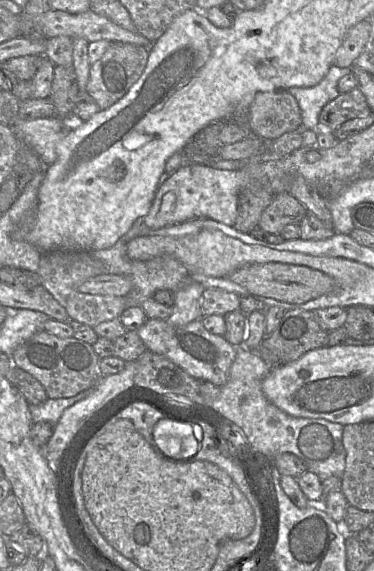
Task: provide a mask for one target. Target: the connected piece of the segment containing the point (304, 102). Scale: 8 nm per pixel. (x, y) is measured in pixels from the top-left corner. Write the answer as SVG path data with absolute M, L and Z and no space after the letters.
M334 64L326 76L311 87L291 87L287 91L297 100L302 114L302 129L318 130L319 115L323 107L340 93L337 83L340 78L351 72L350 68L341 68Z

